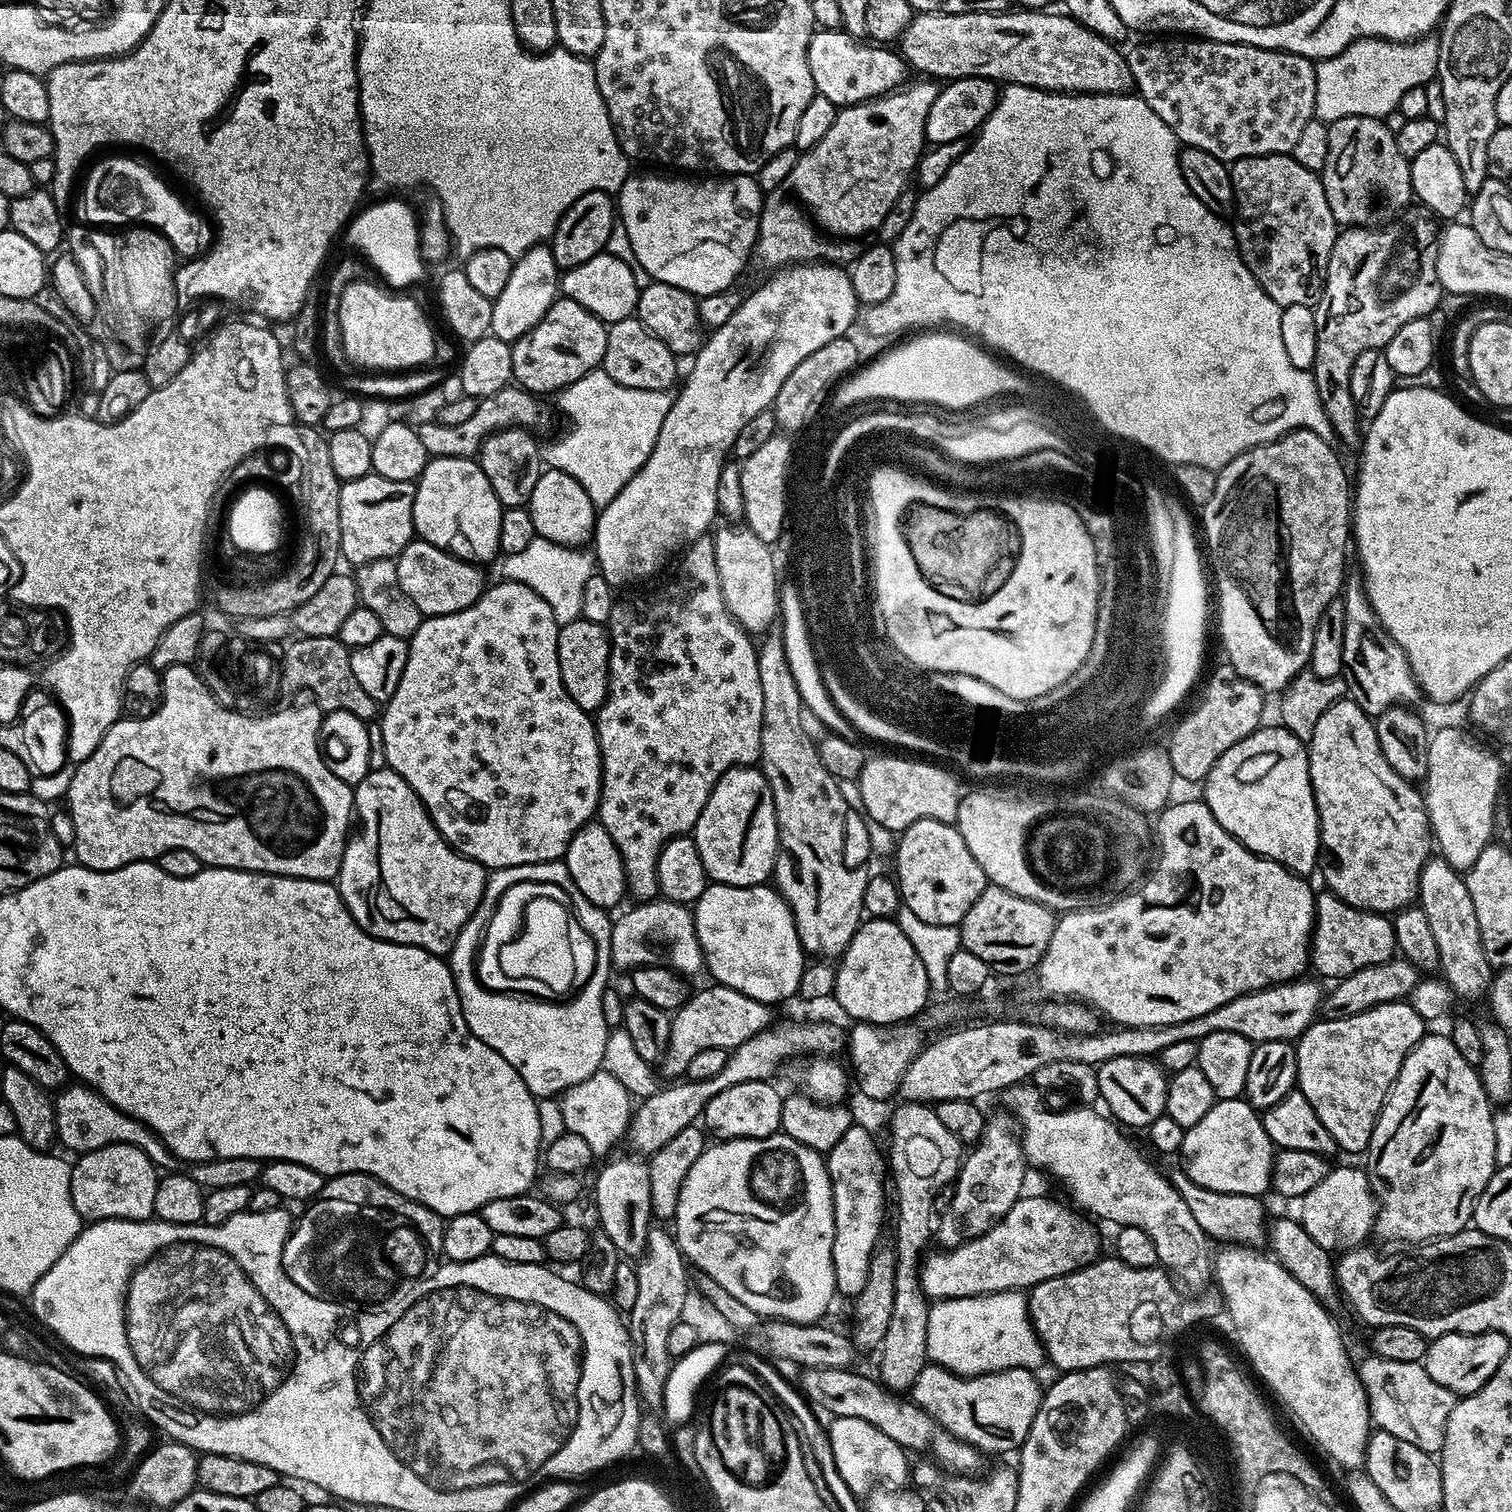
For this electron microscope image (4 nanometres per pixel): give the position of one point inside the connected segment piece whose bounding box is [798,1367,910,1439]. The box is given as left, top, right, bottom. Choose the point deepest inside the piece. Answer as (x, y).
(842, 1393)

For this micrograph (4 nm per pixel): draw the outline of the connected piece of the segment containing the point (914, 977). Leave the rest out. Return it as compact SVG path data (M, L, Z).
M865 919L849 942L848 949L844 951L841 963L843 964L839 965L836 974L834 1000L840 1003L840 1008L846 1015L853 1016L853 1021L877 1026L900 1024L909 1016L919 1017L929 1007L930 989L926 969L918 956L918 951L899 928L895 919Z

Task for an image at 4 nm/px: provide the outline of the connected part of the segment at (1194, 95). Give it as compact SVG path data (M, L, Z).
M1195 38L1196 40L1148 40L1145 44L1136 44L1132 49L1127 49L1126 59L1130 66L1130 74L1135 91L1150 106L1150 110L1154 110L1154 114L1158 114L1158 118L1162 118L1162 122L1166 122L1166 126L1170 126L1170 130L1175 134L1177 141L1181 145L1189 148L1197 148L1198 150L1206 150L1206 154L1214 154L1214 158L1225 162L1241 160L1242 158L1250 158L1251 156L1282 156L1291 153L1294 142L1298 142L1298 138L1305 128L1306 122L1310 122L1316 116L1316 64L1309 60L1306 56L1296 56L1292 52L1277 52L1275 48L1259 48L1253 44L1227 44L1221 40L1210 40L1207 38Z

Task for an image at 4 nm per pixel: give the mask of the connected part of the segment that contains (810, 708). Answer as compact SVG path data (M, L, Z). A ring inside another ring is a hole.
M792 587L781 591L780 594L780 610L778 613L780 619L780 627L782 626L782 659L787 664L790 674L799 690L799 696L803 702L803 707L812 715L816 716L826 727L830 728L835 737L851 739L854 729L848 719L840 713L827 690L827 683L822 678L810 636L808 634L808 626L806 624L806 616L804 614L805 603L801 599L799 591Z

